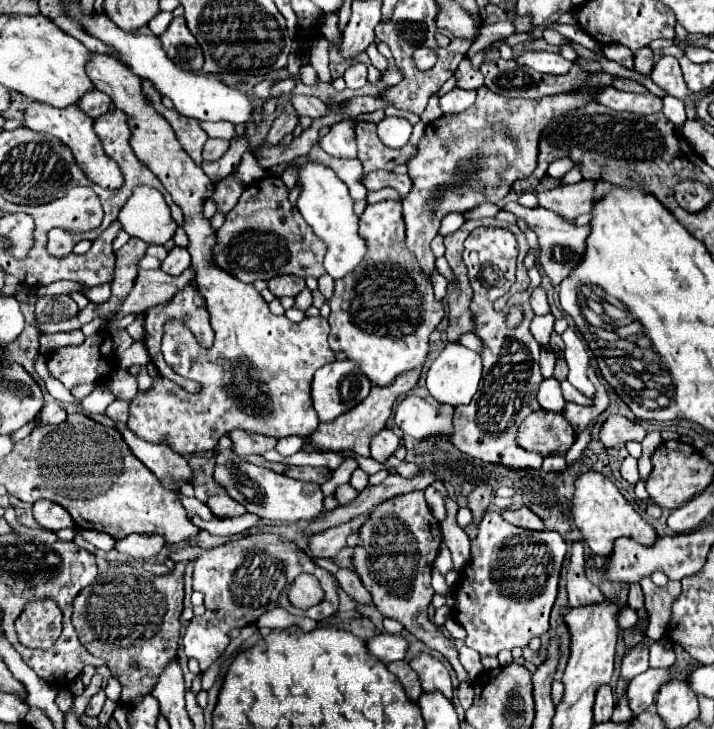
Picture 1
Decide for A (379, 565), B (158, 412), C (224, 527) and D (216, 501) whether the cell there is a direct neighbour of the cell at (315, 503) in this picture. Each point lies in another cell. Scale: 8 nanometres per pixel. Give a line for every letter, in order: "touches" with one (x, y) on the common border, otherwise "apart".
A: apart
B: touches (221, 437)
C: touches (255, 514)
D: touches (235, 500)

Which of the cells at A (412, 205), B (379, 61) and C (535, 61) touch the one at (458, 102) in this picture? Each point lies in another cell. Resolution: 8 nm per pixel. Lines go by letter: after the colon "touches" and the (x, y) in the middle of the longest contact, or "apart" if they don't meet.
A: touches (464, 109)
B: apart
C: apart

